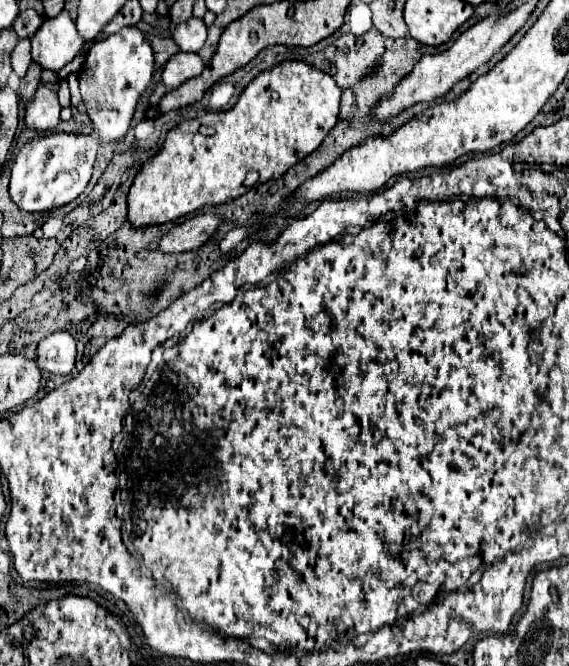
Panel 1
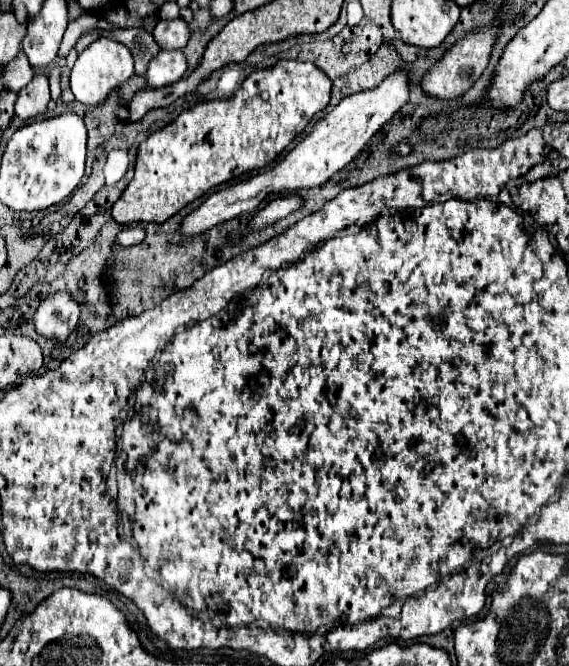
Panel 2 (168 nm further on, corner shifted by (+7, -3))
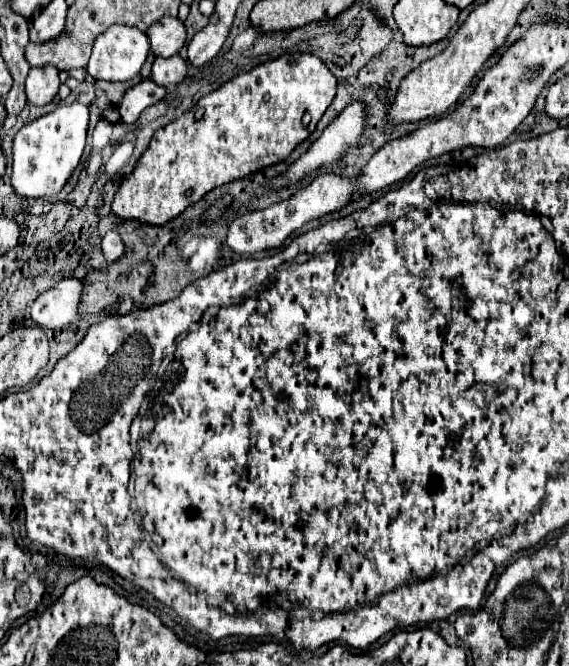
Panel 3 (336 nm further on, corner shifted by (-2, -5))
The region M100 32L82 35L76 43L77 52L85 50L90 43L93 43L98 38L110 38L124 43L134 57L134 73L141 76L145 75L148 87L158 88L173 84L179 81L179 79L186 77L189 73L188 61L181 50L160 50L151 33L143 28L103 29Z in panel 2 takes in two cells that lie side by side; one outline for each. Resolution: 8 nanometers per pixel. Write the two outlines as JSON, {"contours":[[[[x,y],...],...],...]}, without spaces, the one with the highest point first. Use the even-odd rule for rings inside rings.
{"contours":[[[[143,28],[129,29],[103,29],[101,33],[91,33],[82,35],[76,43],[77,52],[85,50],[90,43],[98,38],[110,38],[117,42],[124,43],[134,57],[134,73],[136,75],[146,75],[148,62],[160,51],[155,39],[149,31]]],[[[160,50],[149,60],[145,75],[148,87],[173,84],[189,73],[188,61],[181,50]]]]}

